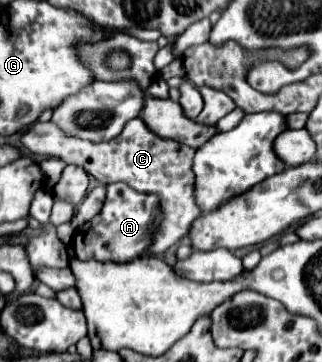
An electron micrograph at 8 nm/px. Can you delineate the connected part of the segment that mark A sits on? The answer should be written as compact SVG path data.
M112 183L106 187L106 201L100 213L90 219L84 227L74 233L72 245L76 257L80 261L114 261L114 263L128 263L146 251L146 243L150 243L150 235L154 227L158 227L158 197L156 195L140 195L126 183Z

